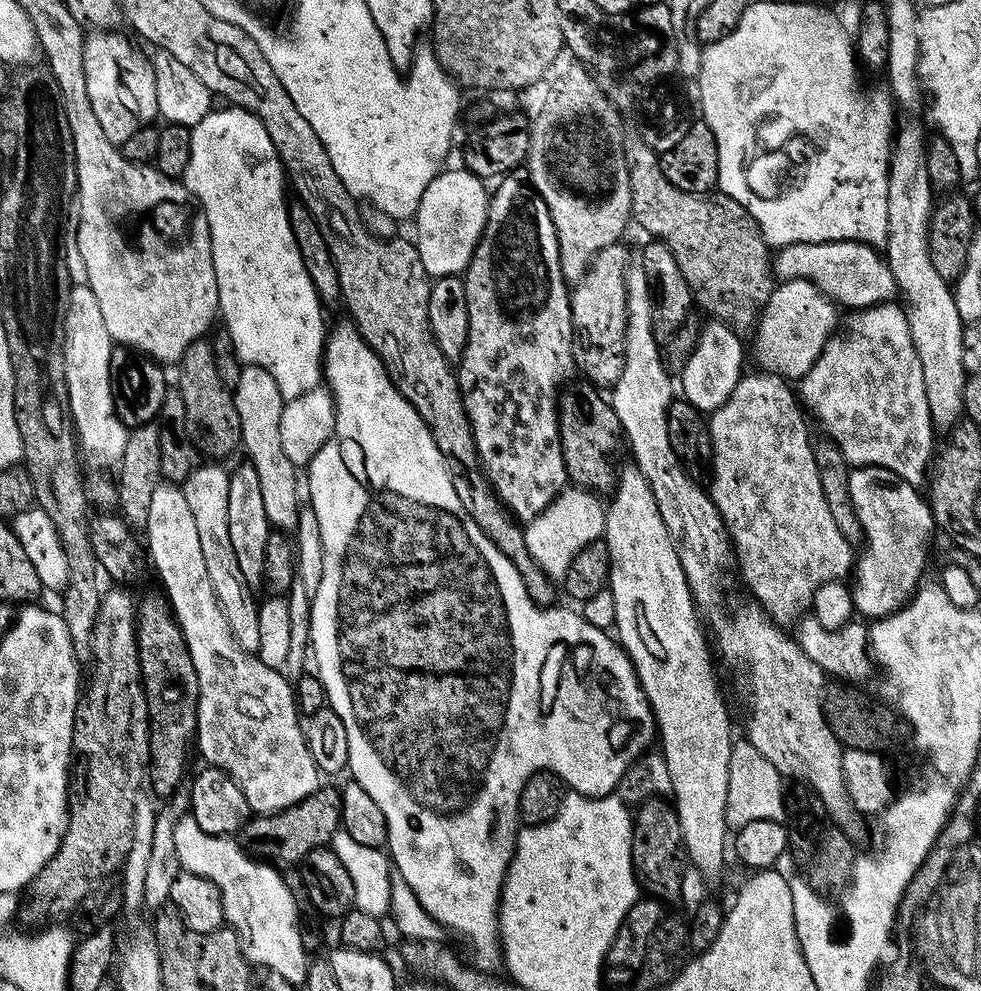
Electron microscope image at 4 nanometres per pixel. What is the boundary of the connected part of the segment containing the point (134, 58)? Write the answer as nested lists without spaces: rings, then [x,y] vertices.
[[[93,31],[84,41],[84,73],[90,106],[102,125],[102,134],[119,146],[158,116],[158,94],[149,57],[143,56],[119,31]]]

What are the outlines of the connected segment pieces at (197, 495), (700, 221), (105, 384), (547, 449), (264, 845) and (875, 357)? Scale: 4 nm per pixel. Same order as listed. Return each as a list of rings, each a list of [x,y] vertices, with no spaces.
[[[204,462],[190,473],[182,487],[186,494],[186,502],[194,514],[194,523],[198,530],[198,539],[202,546],[202,555],[206,561],[206,574],[210,574],[210,586],[214,586],[214,594],[220,603],[220,612],[226,618],[234,638],[245,652],[253,654],[260,650],[260,631],[258,630],[258,600],[255,600],[253,589],[248,587],[246,578],[242,578],[242,569],[234,555],[230,543],[229,473],[219,468],[219,463]]]
[[[629,131],[624,137],[624,153],[630,178],[630,198],[632,199],[632,220],[653,240],[661,240],[674,254],[674,262],[678,262],[678,270],[682,270],[682,278],[686,278],[686,286],[690,286],[695,307],[701,313],[709,312],[713,321],[731,328],[737,334],[751,333],[760,315],[764,312],[766,302],[774,287],[774,273],[770,267],[770,245],[764,239],[756,219],[738,202],[729,196],[717,195],[717,200],[708,200],[707,195],[695,196],[686,190],[678,190],[666,174],[662,174],[662,166],[658,153],[643,135]]]
[[[86,282],[73,283],[70,298],[66,302],[64,323],[64,361],[66,362],[66,386],[68,387],[68,410],[72,427],[79,445],[106,464],[115,465],[126,450],[129,429],[118,418],[112,401],[112,375],[110,358],[114,341],[98,306],[94,290]]]
[[[521,166],[506,176],[499,177],[488,201],[488,217],[484,232],[480,235],[478,246],[472,255],[472,261],[468,263],[462,279],[466,286],[466,310],[468,311],[468,337],[464,352],[458,361],[458,379],[460,381],[460,393],[462,402],[466,406],[468,421],[474,434],[476,443],[476,453],[480,459],[480,467],[483,468],[485,476],[488,477],[489,484],[496,491],[504,507],[516,517],[517,521],[527,522],[540,515],[561,491],[569,483],[568,471],[562,458],[562,446],[560,445],[560,427],[558,426],[558,414],[560,413],[558,401],[564,384],[573,375],[577,375],[576,359],[572,353],[572,297],[570,295],[570,285],[562,274],[562,266],[558,258],[558,238],[554,230],[554,222],[550,218],[550,210],[546,202],[533,188],[531,180],[528,178],[527,167]]]
[[[321,787],[302,802],[280,812],[253,815],[238,833],[238,843],[249,856],[273,866],[296,866],[315,848],[331,845],[332,836],[341,831],[340,788]]]
[[[889,302],[853,311],[845,324],[843,321],[842,330],[826,342],[818,362],[798,381],[798,396],[810,416],[812,411],[811,419],[820,423],[824,431],[821,433],[842,450],[842,458],[849,466],[885,468],[920,486],[925,483],[934,459],[934,425],[926,402],[926,382],[922,382],[922,362],[918,362],[918,350],[914,350],[914,338],[910,338],[908,314],[897,306]]]

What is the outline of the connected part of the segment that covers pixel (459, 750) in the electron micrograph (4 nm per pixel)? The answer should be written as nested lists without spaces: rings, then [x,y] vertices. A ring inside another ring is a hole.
[[[344,318],[341,324],[336,324],[333,328],[331,325],[330,331],[327,333],[324,341],[322,380],[333,398],[333,404],[336,407],[336,421],[334,422],[333,436],[318,450],[311,464],[306,468],[306,473],[308,473],[306,496],[307,499],[308,496],[312,499],[309,500],[310,506],[314,510],[314,514],[318,516],[318,527],[321,531],[322,550],[324,551],[324,557],[322,558],[322,578],[316,592],[312,596],[312,613],[310,614],[310,630],[308,631],[310,652],[313,657],[316,655],[316,668],[314,668],[314,672],[319,677],[321,686],[324,688],[327,707],[331,711],[336,712],[338,718],[342,718],[342,726],[346,726],[346,742],[348,743],[347,771],[349,773],[352,772],[351,779],[355,783],[360,784],[362,790],[366,790],[366,794],[370,794],[370,798],[374,798],[374,802],[378,802],[378,806],[386,818],[386,826],[388,827],[386,848],[390,853],[391,863],[394,865],[399,879],[404,880],[410,886],[410,890],[414,890],[414,894],[418,898],[420,905],[426,910],[426,914],[430,914],[430,918],[434,918],[441,929],[448,931],[449,928],[450,931],[457,932],[462,939],[469,940],[472,943],[471,967],[481,972],[492,974],[497,971],[495,968],[499,969],[502,964],[502,949],[498,943],[500,934],[500,918],[498,915],[500,891],[504,888],[508,879],[508,867],[512,861],[512,855],[516,853],[516,834],[522,824],[520,818],[520,795],[526,786],[526,782],[535,772],[552,772],[571,791],[581,792],[583,796],[607,796],[615,793],[619,786],[619,780],[626,774],[628,768],[649,747],[647,744],[651,740],[653,743],[654,719],[652,717],[652,707],[648,705],[648,699],[640,685],[640,679],[634,670],[632,660],[605,629],[598,626],[590,626],[590,622],[586,622],[586,618],[579,611],[571,612],[568,608],[556,608],[557,606],[541,606],[535,604],[530,598],[530,594],[526,590],[526,586],[522,582],[522,578],[518,574],[514,562],[510,562],[510,558],[506,558],[506,554],[502,554],[502,550],[498,550],[498,546],[494,546],[494,542],[490,542],[490,538],[486,538],[486,534],[476,525],[474,518],[470,518],[466,506],[462,506],[462,498],[458,498],[458,493],[454,491],[452,475],[446,466],[442,450],[438,450],[438,446],[426,426],[426,422],[418,414],[418,410],[414,410],[414,406],[410,401],[396,389],[394,382],[388,376],[387,370],[384,369],[384,364],[374,354],[372,347],[360,337],[359,328],[356,327],[351,319]]]

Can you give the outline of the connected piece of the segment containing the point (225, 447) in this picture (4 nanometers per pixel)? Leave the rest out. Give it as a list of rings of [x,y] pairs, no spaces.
[[[201,338],[190,342],[178,361],[180,384],[178,390],[184,399],[186,414],[193,425],[208,432],[209,457],[228,456],[241,447],[242,426],[238,422],[238,410],[232,401],[232,389],[225,386],[218,378],[218,366],[214,366],[214,350],[207,339]]]

